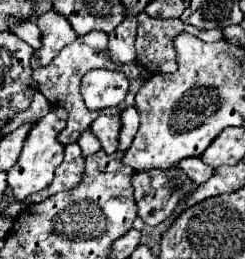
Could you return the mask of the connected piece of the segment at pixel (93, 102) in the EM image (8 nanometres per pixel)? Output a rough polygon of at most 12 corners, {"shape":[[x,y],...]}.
{"shape":[[92,69],[82,77],[86,107],[120,105],[130,91],[122,71]]}

